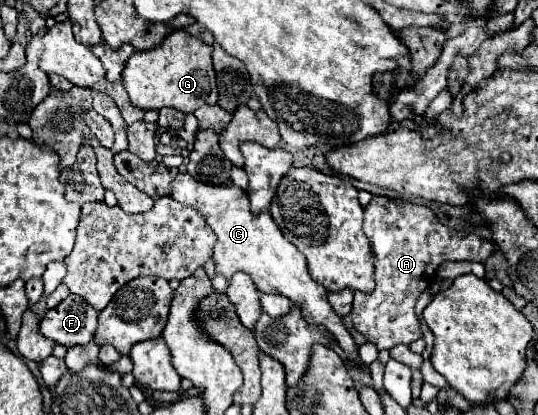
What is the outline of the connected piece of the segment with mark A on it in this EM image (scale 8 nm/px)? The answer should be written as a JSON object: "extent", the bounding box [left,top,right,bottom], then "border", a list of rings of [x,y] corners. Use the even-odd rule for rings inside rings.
{"extent":[352,197,494,351],"border":[[[372,197],[364,209],[364,233],[374,253],[375,288],[368,293],[354,293],[352,321],[354,329],[374,343],[378,351],[400,343],[410,345],[422,337],[420,321],[414,311],[416,299],[428,287],[428,267],[440,267],[444,261],[486,261],[494,251],[490,241],[478,235],[460,235],[438,223],[436,215],[424,205],[396,203],[386,197]]]}

